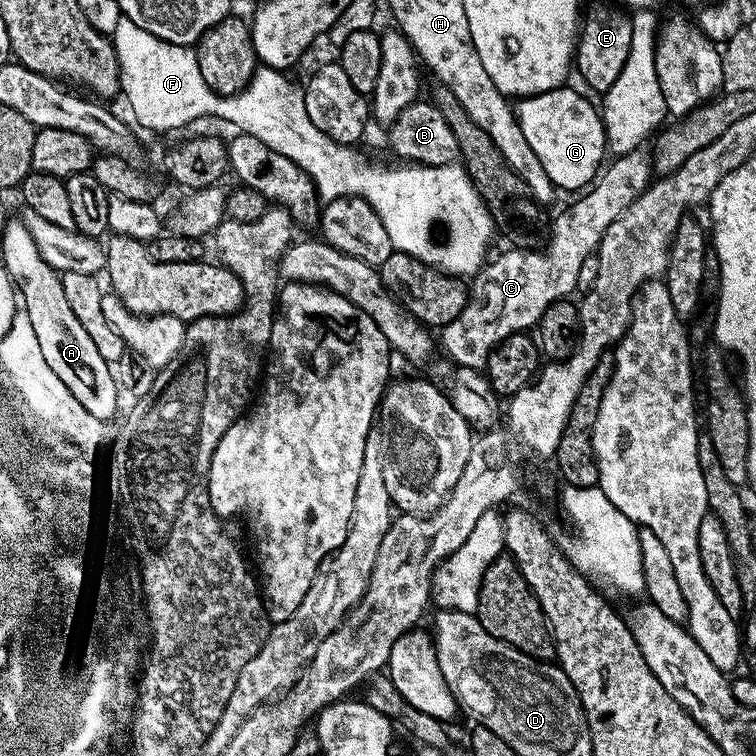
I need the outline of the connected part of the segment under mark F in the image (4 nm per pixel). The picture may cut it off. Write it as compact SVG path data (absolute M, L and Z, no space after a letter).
M122 18L118 22L118 26L110 34L112 45L116 48L116 57L120 63L120 86L122 89L123 99L128 99L128 108L132 111L132 116L144 128L149 128L152 132L168 132L171 128L184 128L187 124L192 124L195 120L200 120L203 116L217 116L220 120L225 120L228 124L233 124L236 130L239 130L243 135L253 136L262 142L266 142L266 146L270 146L270 150L278 150L278 154L286 154L286 158L290 158L290 162L294 162L311 178L313 184L321 201L327 202L330 200L337 200L343 196L360 196L364 201L371 206L378 214L378 218L384 226L386 232L390 234L390 242L393 249L398 252L405 252L414 258L418 258L423 264L428 265L429 268L438 268L441 272L448 273L449 276L457 278L471 278L484 267L486 257L489 255L488 243L492 240L492 231L494 225L492 223L492 216L488 213L487 206L484 205L484 200L480 196L479 190L472 185L472 179L464 171L459 163L453 162L450 164L434 164L431 166L402 166L406 168L387 168L384 164L371 164L366 157L360 152L355 152L355 147L347 144L339 144L334 142L326 134L322 134L322 130L318 130L318 126L314 126L314 122L310 122L310 118L306 114L306 102L304 101L304 94L301 85L298 83L291 84L287 80L285 73L280 70L273 70L267 66L257 67L256 71L252 74L252 79L249 80L246 87L237 92L234 96L221 96L212 89L206 82L206 78L202 78L202 70L198 66L198 58L195 51L187 44L171 44L165 40L159 40L154 34L150 34L146 30L142 30L142 26L138 26L130 19Z

